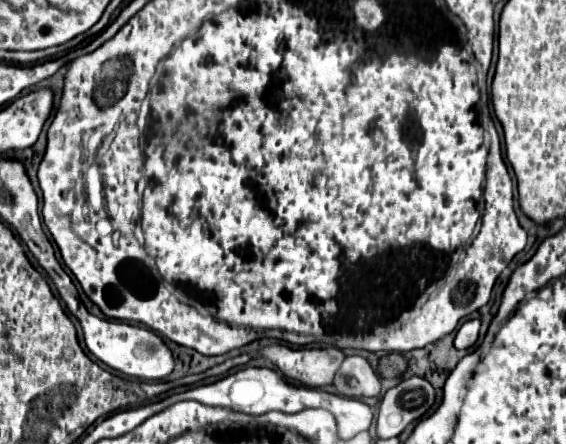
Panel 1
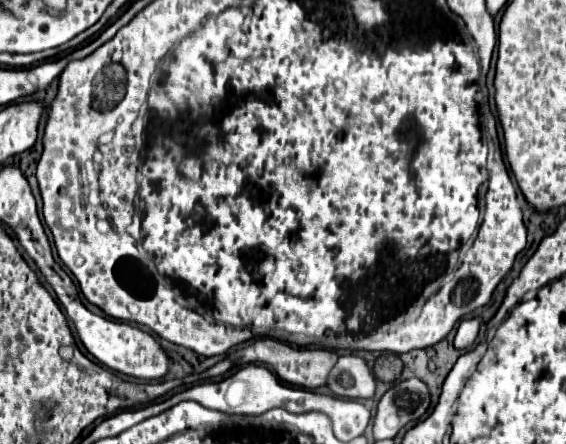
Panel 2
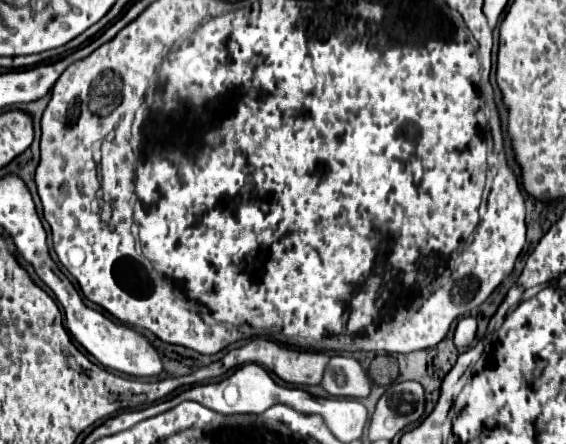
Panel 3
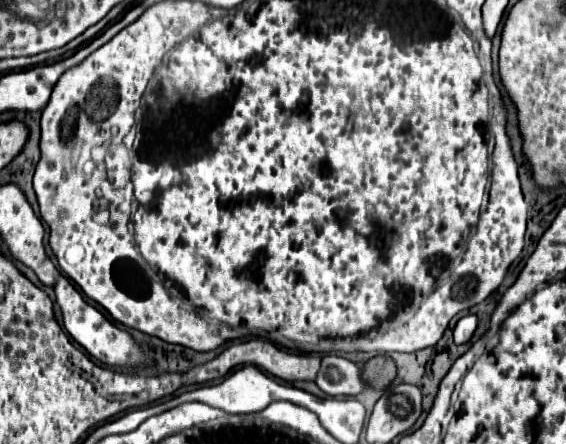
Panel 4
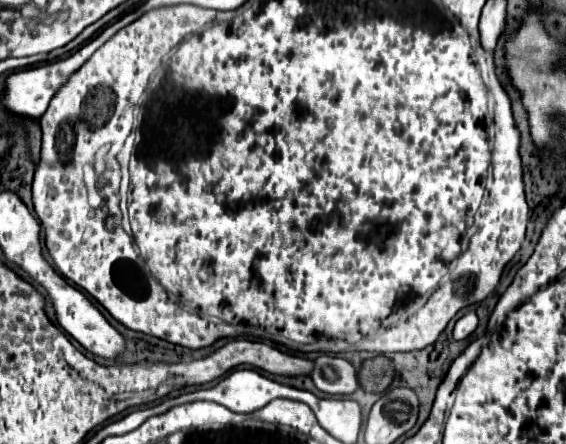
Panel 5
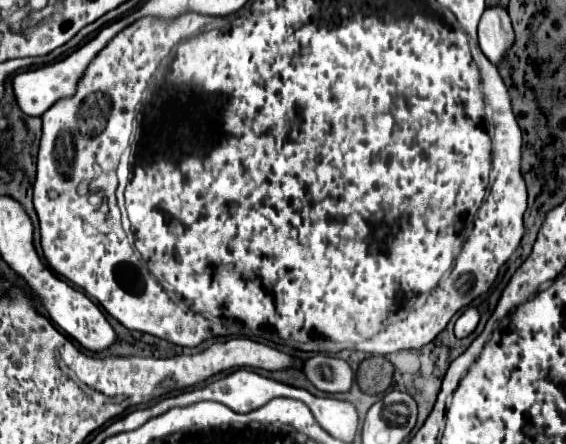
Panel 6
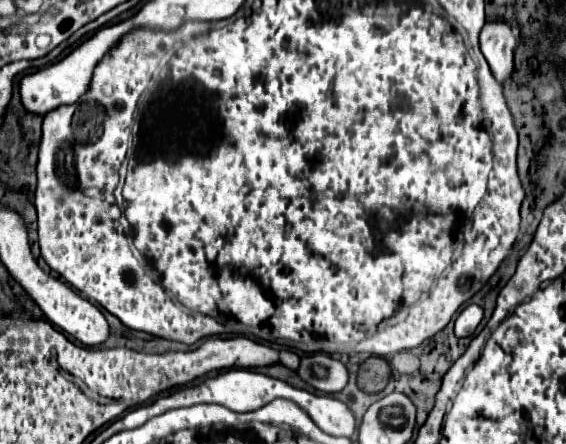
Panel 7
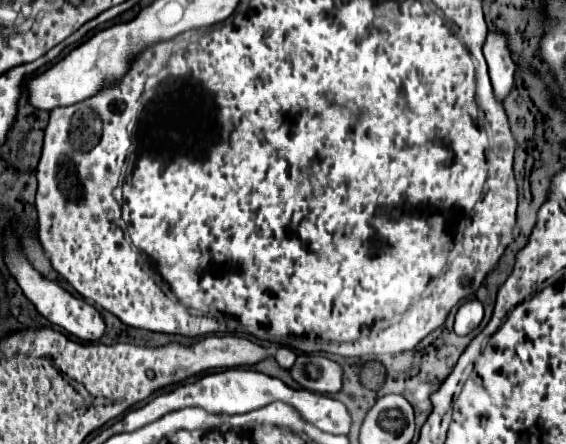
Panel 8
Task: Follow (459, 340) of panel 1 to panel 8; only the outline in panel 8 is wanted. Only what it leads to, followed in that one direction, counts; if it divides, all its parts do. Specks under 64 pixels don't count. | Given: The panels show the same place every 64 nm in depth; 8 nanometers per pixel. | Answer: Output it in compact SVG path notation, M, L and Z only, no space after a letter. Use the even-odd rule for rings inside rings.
M468 300L468 302L464 302L458 308L458 312L456 312L454 332L458 336L464 336L464 334L472 332L482 322L482 316L484 316L484 310L482 310L482 302L480 300Z

